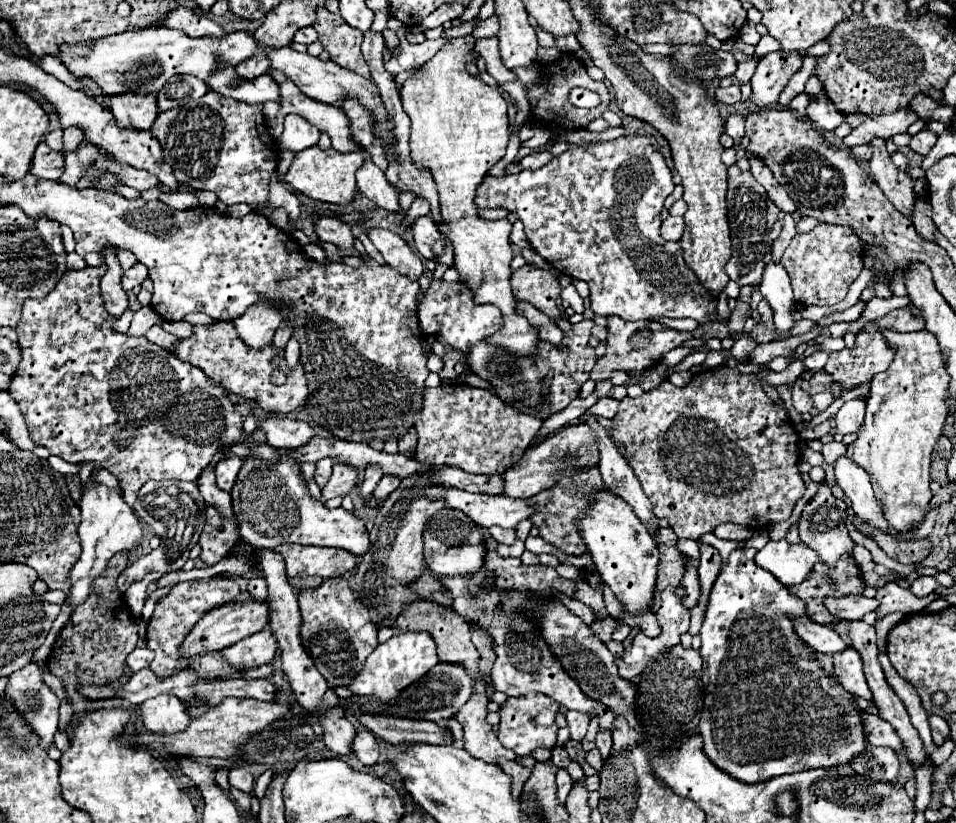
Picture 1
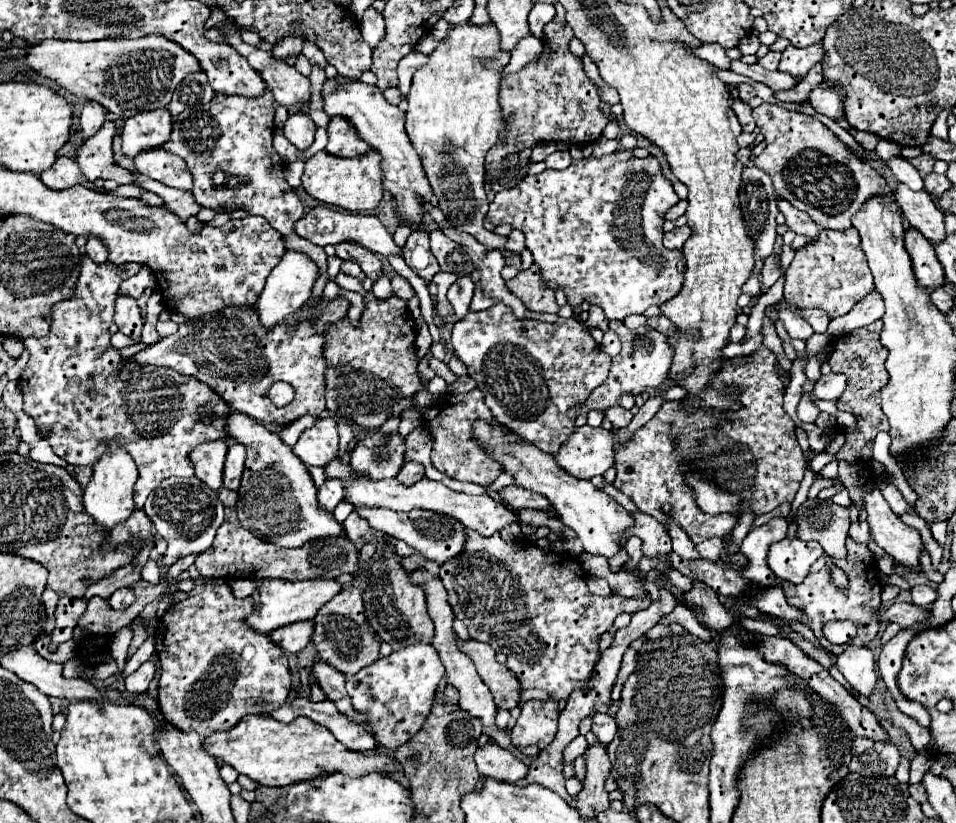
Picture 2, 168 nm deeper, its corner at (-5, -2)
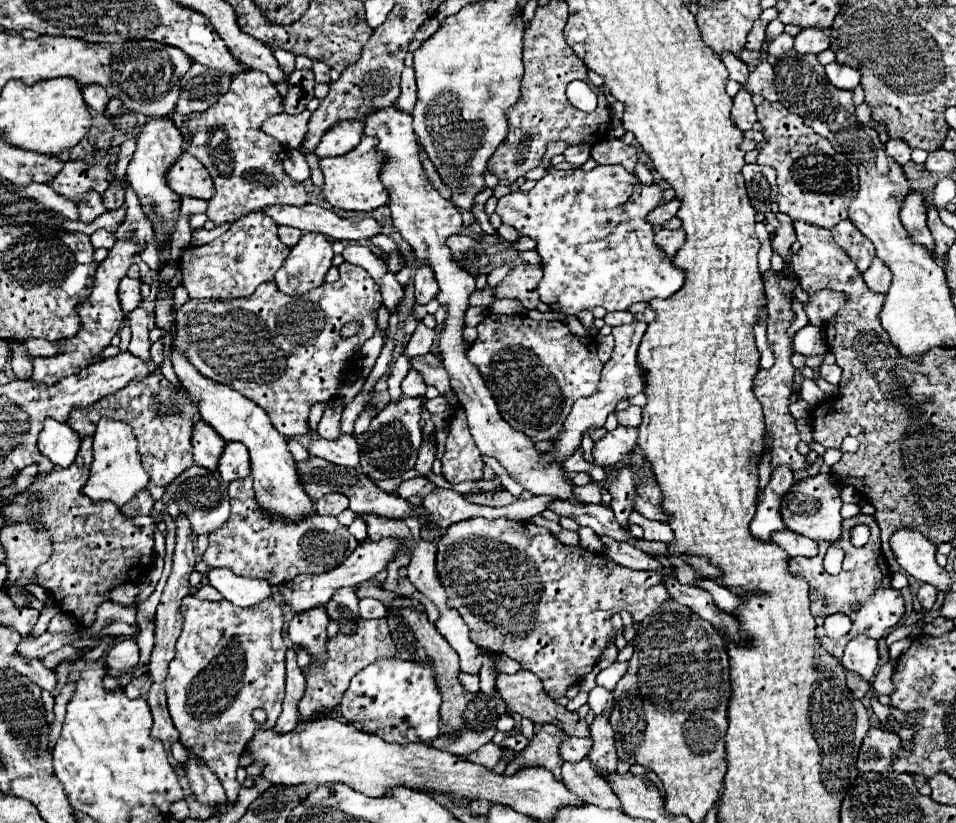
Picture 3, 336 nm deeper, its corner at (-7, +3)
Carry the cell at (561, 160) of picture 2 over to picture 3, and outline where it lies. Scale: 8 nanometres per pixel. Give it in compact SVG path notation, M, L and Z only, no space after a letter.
M580 144L580 146L570 146L566 148L564 156L570 164L584 164L588 158L590 158L590 152L592 152L592 144Z

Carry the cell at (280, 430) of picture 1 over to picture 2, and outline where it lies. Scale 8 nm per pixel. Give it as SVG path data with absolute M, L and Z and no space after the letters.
M318 419L306 429L298 443L292 447L294 455L304 465L324 467L338 455L338 427L334 419Z

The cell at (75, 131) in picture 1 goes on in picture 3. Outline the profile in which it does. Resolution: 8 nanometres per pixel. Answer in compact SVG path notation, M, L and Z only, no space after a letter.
M88 86L88 88L82 88L82 92L84 92L86 104L88 104L92 110L96 110L96 112L100 112L100 114L106 110L106 104L108 104L110 96L108 96L108 92L104 92L102 86Z

